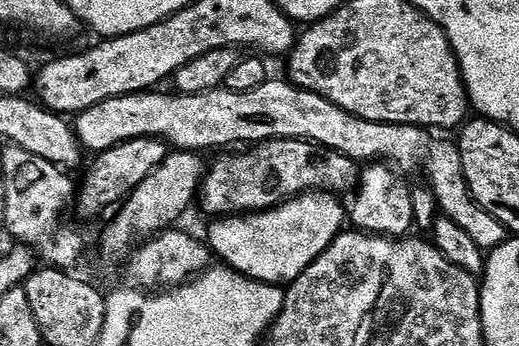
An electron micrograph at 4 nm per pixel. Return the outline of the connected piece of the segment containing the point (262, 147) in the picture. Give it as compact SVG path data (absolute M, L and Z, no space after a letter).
M268 139L259 143L253 144L249 149L242 149L239 155L230 155L234 153L222 153L218 160L214 164L205 168L202 184L200 186L200 203L202 199L202 207L208 214L214 215L210 217L226 217L231 213L253 213L255 211L261 211L263 209L273 209L280 203L285 203L288 199L293 199L295 195L303 191L328 191L331 193L343 193L342 191L353 192L358 186L358 180L360 178L360 167L355 160L348 158L344 153L340 153L336 149L328 149L324 145L314 143L310 139Z

